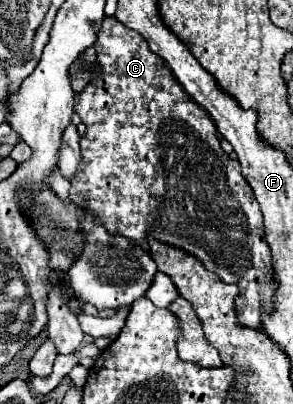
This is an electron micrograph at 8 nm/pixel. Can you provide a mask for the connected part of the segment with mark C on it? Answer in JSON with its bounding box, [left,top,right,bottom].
[69,16,277,330]

